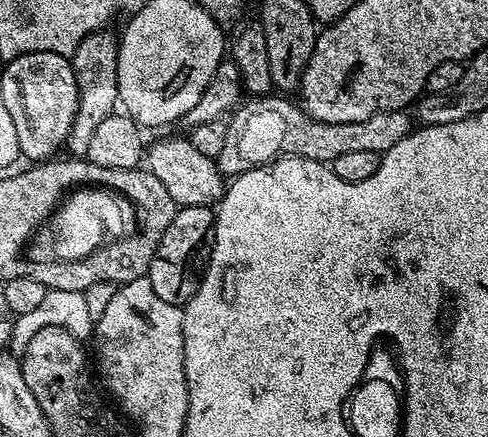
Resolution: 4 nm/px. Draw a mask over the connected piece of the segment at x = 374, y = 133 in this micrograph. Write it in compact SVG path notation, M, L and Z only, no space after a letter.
M254 96L243 101L229 115L224 148L216 160L218 170L224 176L240 175L254 166L273 162L279 156L307 158L328 164L336 160L336 156L344 156L344 152L383 155L388 148L400 144L400 140L404 140L412 129L412 118L406 110L376 112L376 116L368 116L368 120L356 120L352 124L324 124L309 118L297 101L289 102L286 98L289 97Z

